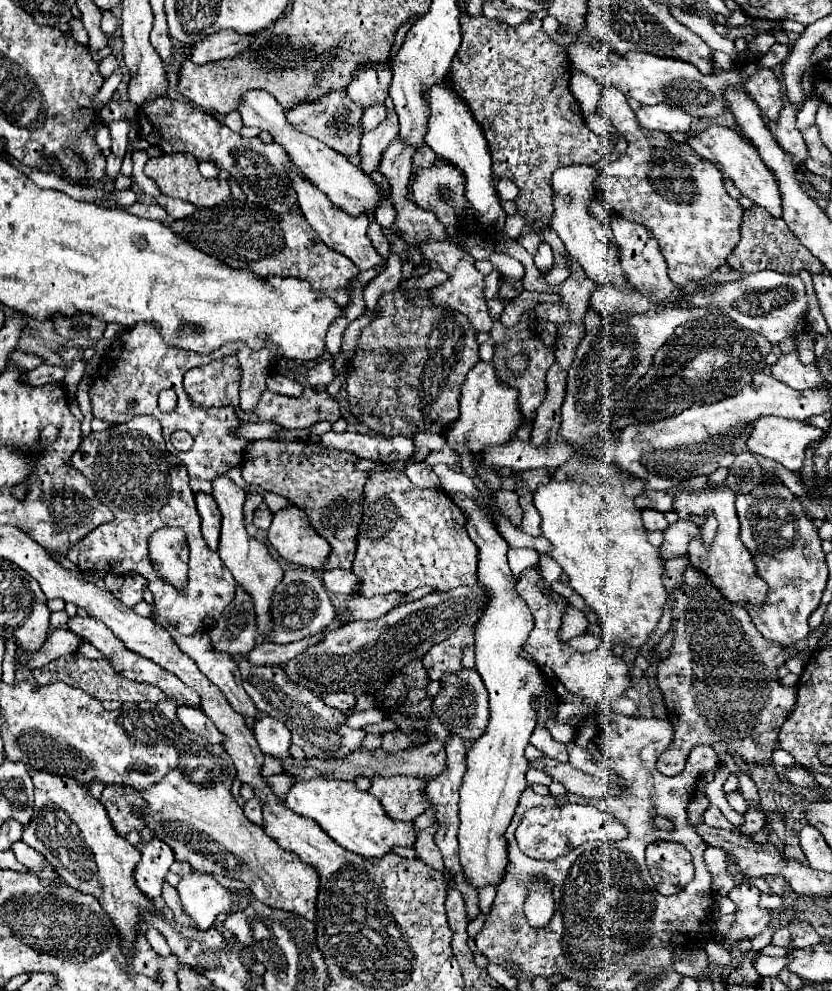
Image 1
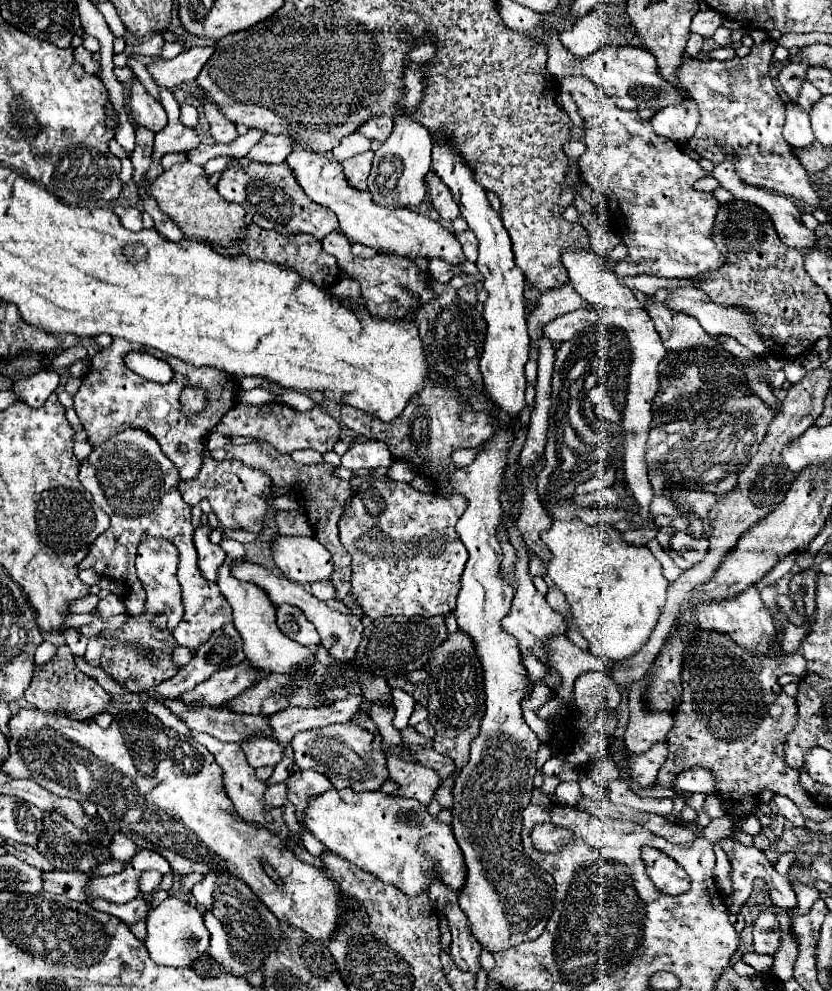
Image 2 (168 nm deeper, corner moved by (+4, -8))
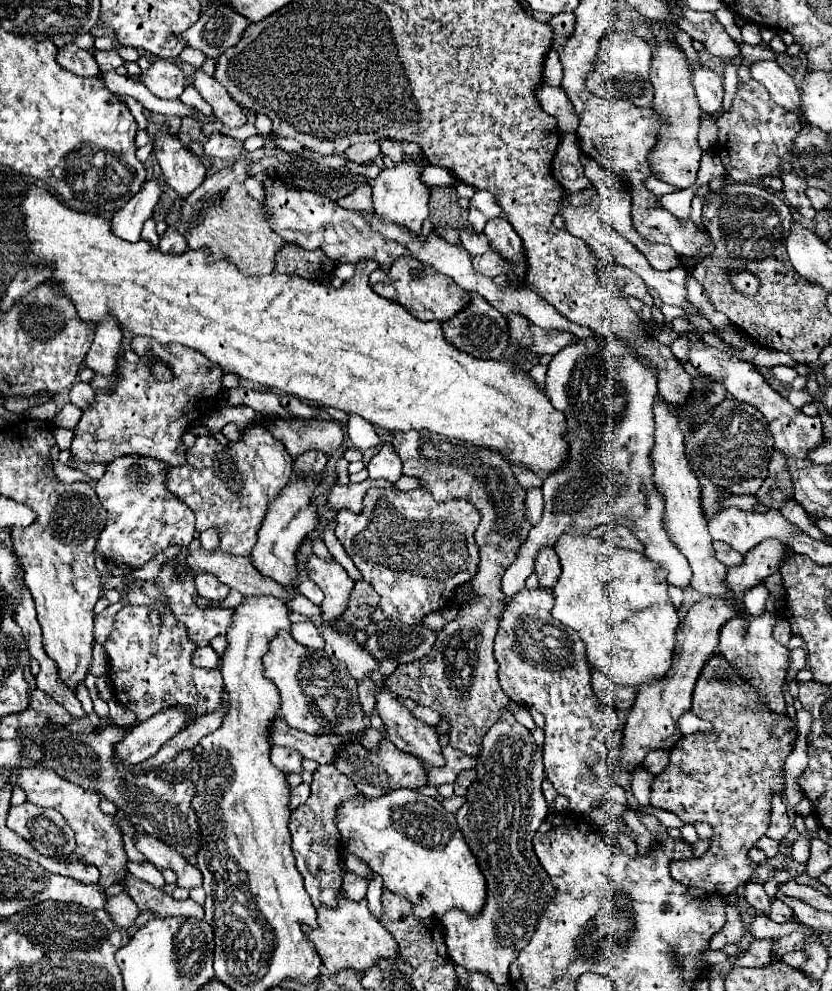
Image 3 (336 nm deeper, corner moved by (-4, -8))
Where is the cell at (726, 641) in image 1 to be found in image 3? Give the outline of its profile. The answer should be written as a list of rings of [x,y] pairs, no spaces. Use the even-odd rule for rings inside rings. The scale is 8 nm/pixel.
[[[713,655],[703,665],[693,691],[691,711],[701,719],[711,721],[711,729],[697,731],[693,735],[683,735],[679,743],[671,749],[667,769],[653,779],[651,807],[671,811],[685,823],[713,823],[713,843],[705,857],[691,861],[673,861],[671,877],[681,885],[693,885],[727,895],[747,885],[757,869],[757,863],[749,859],[747,853],[755,845],[755,841],[759,841],[767,831],[771,813],[771,793],[781,793],[785,789],[783,765],[787,755],[795,747],[797,727],[789,715],[773,713],[767,703],[759,699],[757,689],[751,687],[749,681],[745,681],[723,655]]]

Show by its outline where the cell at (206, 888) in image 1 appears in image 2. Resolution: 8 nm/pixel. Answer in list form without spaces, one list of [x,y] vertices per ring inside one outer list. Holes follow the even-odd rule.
[[[173,895],[149,911],[145,925],[147,925],[147,937],[143,941],[143,947],[147,949],[151,961],[155,961],[157,965],[193,967],[195,961],[209,947],[209,935],[207,935],[207,929],[203,927],[203,919],[201,919],[197,907],[193,907],[185,901],[179,901]]]

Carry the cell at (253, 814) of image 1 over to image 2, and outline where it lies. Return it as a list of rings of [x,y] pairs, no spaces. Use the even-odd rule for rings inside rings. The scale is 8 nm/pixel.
[[[273,783],[265,791],[265,801],[271,807],[283,807],[287,801],[287,783]]]

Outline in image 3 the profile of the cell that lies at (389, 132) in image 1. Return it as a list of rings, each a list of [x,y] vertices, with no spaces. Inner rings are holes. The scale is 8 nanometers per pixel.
[[[361,181],[355,185],[355,189],[343,197],[341,201],[337,201],[341,207],[349,209],[349,211],[357,211],[357,213],[369,213],[373,211],[373,203],[371,203],[371,185]]]

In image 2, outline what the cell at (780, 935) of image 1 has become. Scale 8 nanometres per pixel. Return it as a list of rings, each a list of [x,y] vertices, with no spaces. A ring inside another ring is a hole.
[[[761,911],[753,923],[753,951],[773,955],[779,947],[779,923],[771,911]]]

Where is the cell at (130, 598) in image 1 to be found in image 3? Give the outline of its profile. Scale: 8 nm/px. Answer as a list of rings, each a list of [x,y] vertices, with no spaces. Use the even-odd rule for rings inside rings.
[[[119,601],[119,603],[113,603],[113,605],[109,605],[101,615],[95,617],[95,641],[97,641],[97,643],[103,643],[103,641],[109,637],[109,633],[111,633],[111,629],[113,629],[115,615],[117,615],[117,611],[119,611],[121,607],[123,607],[121,601]]]

